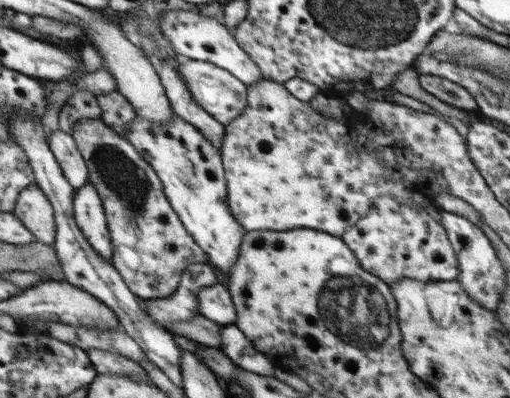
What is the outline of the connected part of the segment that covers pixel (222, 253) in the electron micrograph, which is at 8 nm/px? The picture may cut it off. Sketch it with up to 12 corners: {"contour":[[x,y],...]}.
{"contour":[[176,114],[124,138],[185,230],[228,275],[244,229],[224,203],[220,151]]}

